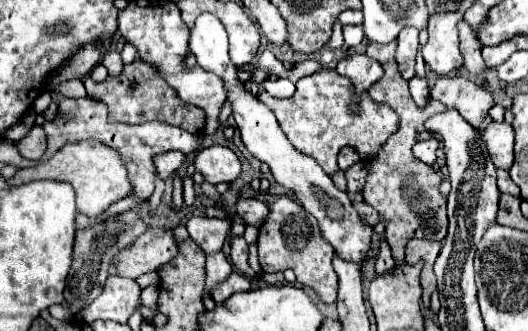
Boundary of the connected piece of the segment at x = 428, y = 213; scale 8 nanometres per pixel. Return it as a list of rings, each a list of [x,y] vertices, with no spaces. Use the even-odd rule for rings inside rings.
[[[394,40],[388,44],[370,42],[366,48],[366,54],[370,58],[378,60],[384,68],[384,76],[376,84],[372,84],[368,94],[378,104],[388,104],[390,108],[394,108],[394,112],[400,118],[400,128],[398,128],[398,132],[392,134],[392,138],[386,140],[386,144],[378,150],[378,154],[366,162],[368,176],[366,176],[366,184],[362,188],[362,198],[364,198],[364,202],[368,202],[372,208],[378,210],[380,220],[384,220],[384,224],[386,224],[386,238],[390,242],[392,256],[396,262],[402,262],[404,248],[410,238],[416,236],[416,238],[442,240],[446,236],[446,228],[448,228],[446,198],[438,192],[438,184],[442,182],[442,178],[434,172],[432,166],[426,166],[412,156],[412,146],[416,142],[416,134],[424,130],[424,120],[436,112],[442,112],[444,106],[436,100],[430,100],[430,104],[424,110],[420,110],[414,104],[414,100],[408,92],[408,82],[402,78],[402,74],[398,70],[394,52],[396,52]]]

